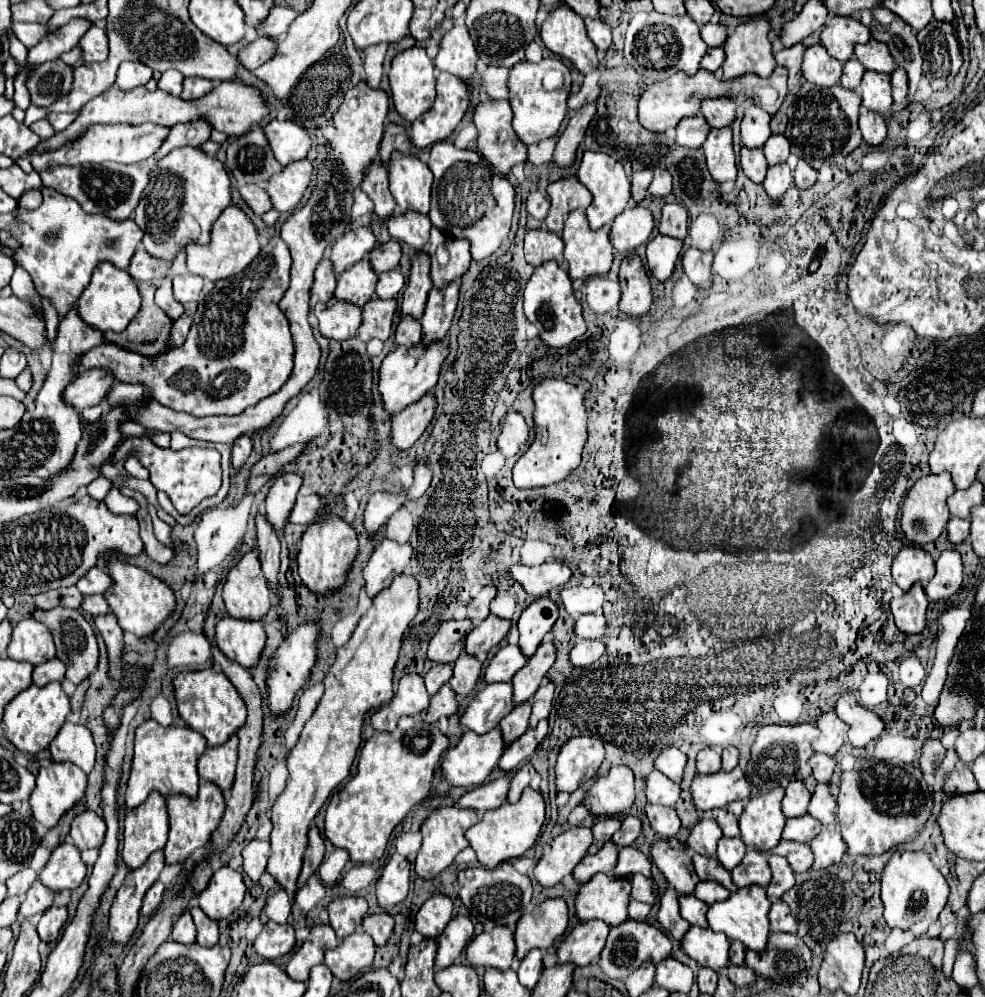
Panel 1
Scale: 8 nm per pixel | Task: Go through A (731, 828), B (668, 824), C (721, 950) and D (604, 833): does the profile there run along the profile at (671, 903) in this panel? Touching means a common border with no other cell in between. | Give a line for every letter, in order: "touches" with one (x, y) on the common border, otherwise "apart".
A: apart
B: apart
C: touches (685, 933)
D: apart

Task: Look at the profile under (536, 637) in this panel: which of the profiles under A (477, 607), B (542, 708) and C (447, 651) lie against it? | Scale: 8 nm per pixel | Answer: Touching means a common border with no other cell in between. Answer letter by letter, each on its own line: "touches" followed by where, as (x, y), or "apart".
A: apart
B: apart
C: apart

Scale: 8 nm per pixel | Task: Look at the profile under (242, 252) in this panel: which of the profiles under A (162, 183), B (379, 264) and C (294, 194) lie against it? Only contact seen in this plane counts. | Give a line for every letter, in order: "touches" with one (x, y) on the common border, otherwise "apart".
A: touches (209, 231)
B: apart
C: apart

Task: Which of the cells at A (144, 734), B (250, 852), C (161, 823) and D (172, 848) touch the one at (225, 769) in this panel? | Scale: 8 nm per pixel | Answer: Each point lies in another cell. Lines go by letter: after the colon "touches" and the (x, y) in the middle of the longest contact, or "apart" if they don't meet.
A: touches (197, 763)
B: apart
C: apart
D: touches (212, 783)

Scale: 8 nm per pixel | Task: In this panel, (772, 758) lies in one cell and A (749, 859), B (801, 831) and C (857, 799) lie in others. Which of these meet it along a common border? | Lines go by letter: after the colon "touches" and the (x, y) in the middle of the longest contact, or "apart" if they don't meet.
A: apart
B: apart
C: apart

